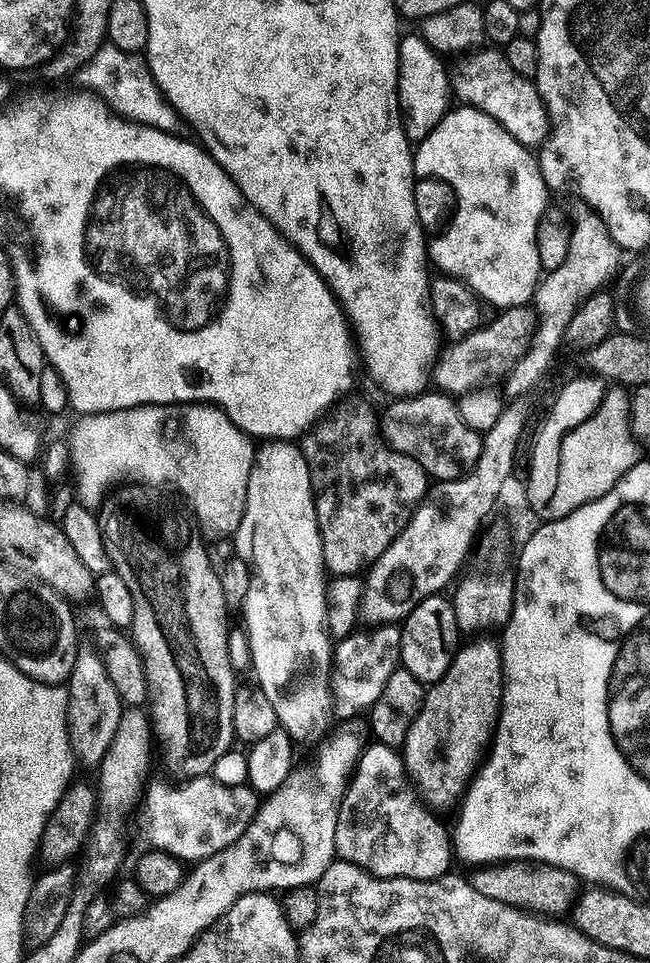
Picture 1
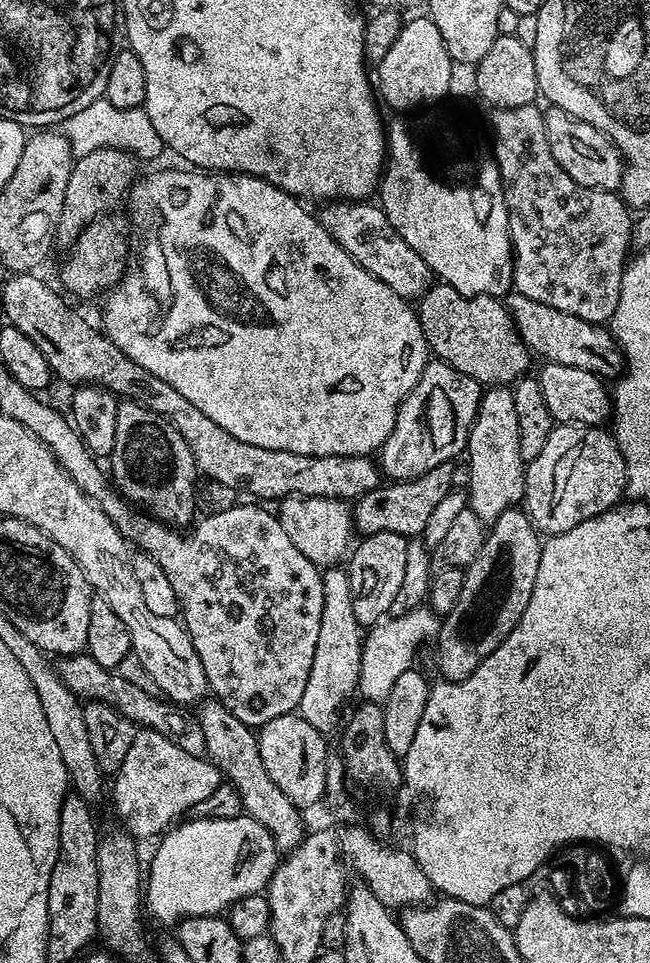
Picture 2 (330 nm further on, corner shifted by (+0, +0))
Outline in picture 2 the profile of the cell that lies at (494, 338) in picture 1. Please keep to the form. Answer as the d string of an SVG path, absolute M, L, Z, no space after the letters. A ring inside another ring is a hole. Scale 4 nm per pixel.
M432 358L425 364L418 382L410 390L410 394L400 403L400 409L396 415L396 425L386 438L386 442L380 448L378 453L378 463L383 475L389 481L413 480L430 470L434 466L442 466L455 461L456 455L463 453L468 447L468 435L472 429L474 418L478 414L480 397L482 395L482 386L474 378L454 370L446 362Z

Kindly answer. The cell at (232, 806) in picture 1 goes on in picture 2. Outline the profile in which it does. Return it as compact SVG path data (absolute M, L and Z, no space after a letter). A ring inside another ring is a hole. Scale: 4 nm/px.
M145 728L137 731L134 742L130 742L130 750L126 750L126 762L122 762L122 766L114 773L113 780L116 781L113 784L111 781L110 796L112 792L112 804L116 807L117 814L120 815L119 823L137 838L143 838L143 836L156 838L173 821L188 814L196 802L202 802L203 799L214 794L215 788L222 781L222 773L207 759L194 754L186 754L186 750L182 750L182 746L174 746L170 738L162 738L162 734Z

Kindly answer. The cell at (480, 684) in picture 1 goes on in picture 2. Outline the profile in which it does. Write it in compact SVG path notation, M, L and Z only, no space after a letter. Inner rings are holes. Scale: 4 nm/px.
M519 507L507 508L491 525L490 531L484 537L482 550L478 550L478 558L470 562L464 569L464 581L462 582L462 594L458 594L458 602L454 602L454 610L443 617L439 635L435 637L436 664L440 667L440 676L446 680L465 680L470 678L478 666L503 640L508 637L510 630L522 618L526 606L530 602L530 594L534 594L534 578L538 578L538 566L540 565L541 533L537 532L532 521L528 519L527 511Z

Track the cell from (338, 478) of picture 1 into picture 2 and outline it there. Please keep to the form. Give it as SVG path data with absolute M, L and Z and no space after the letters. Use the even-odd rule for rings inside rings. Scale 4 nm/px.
M453 465L434 466L426 474L413 480L397 480L381 483L380 487L370 490L365 496L359 497L352 508L352 523L357 533L369 536L379 532L393 532L399 536L409 538L419 537L424 531L426 521L434 506L446 498L448 492L453 491Z

